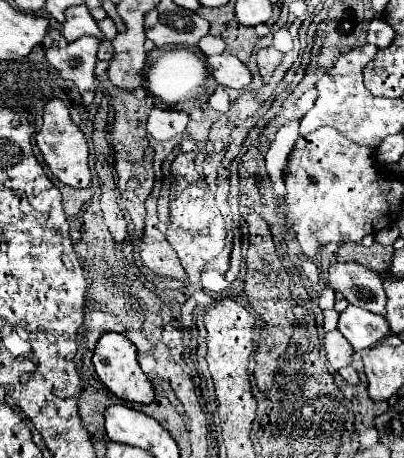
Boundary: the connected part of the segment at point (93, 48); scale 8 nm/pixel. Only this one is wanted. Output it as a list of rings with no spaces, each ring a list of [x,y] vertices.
[[[93,36],[77,38],[69,42],[65,48],[49,48],[47,60],[57,72],[65,78],[75,82],[83,104],[91,104],[95,96],[95,62],[97,62],[97,46],[99,40]]]

